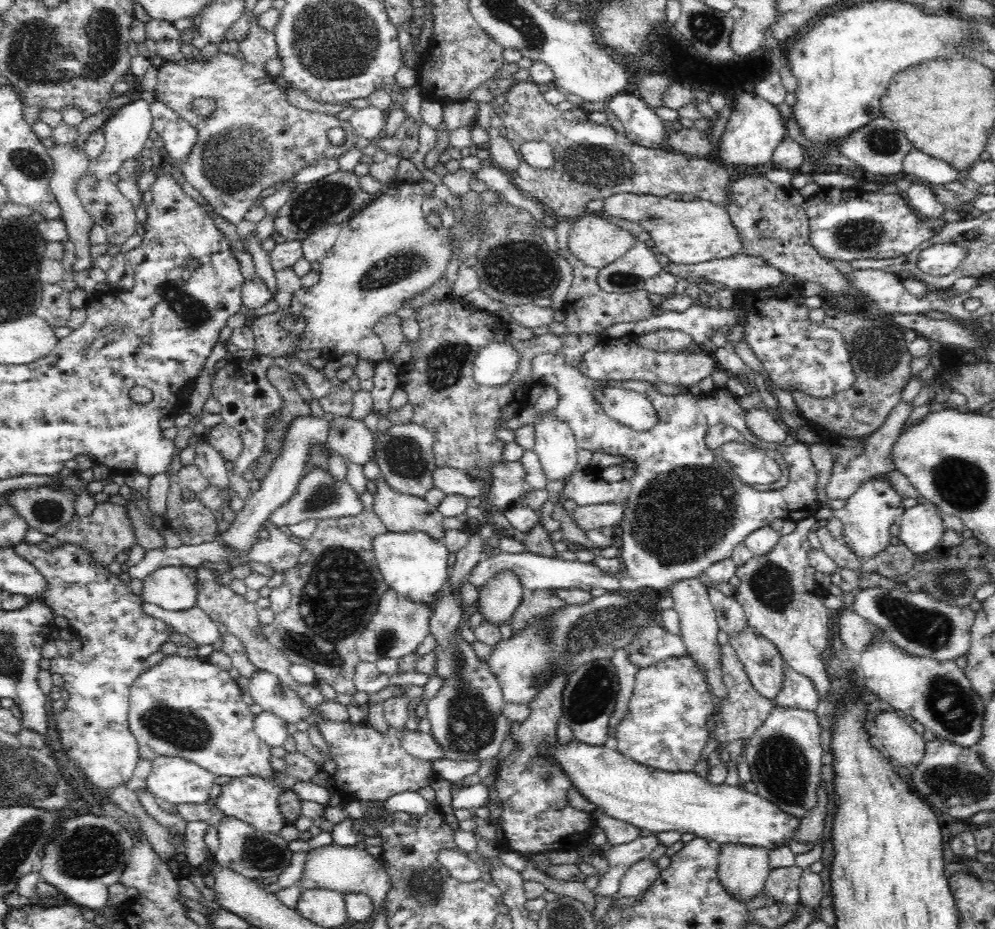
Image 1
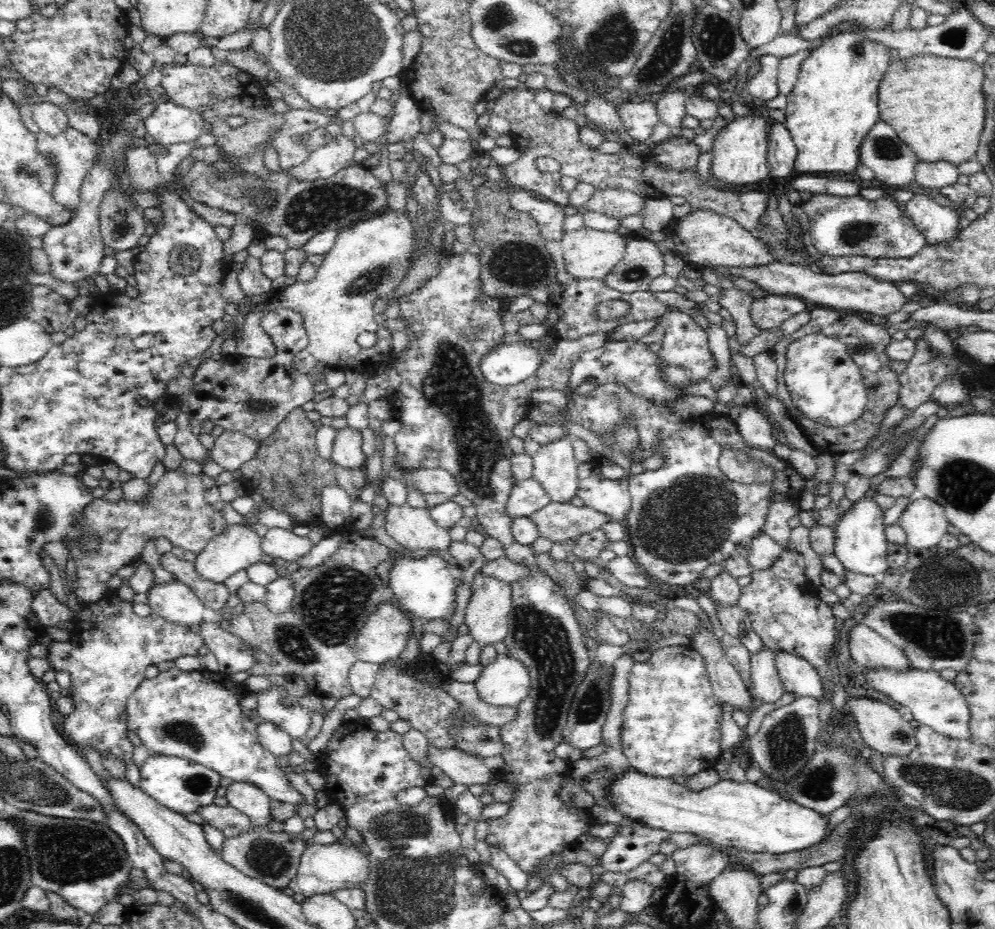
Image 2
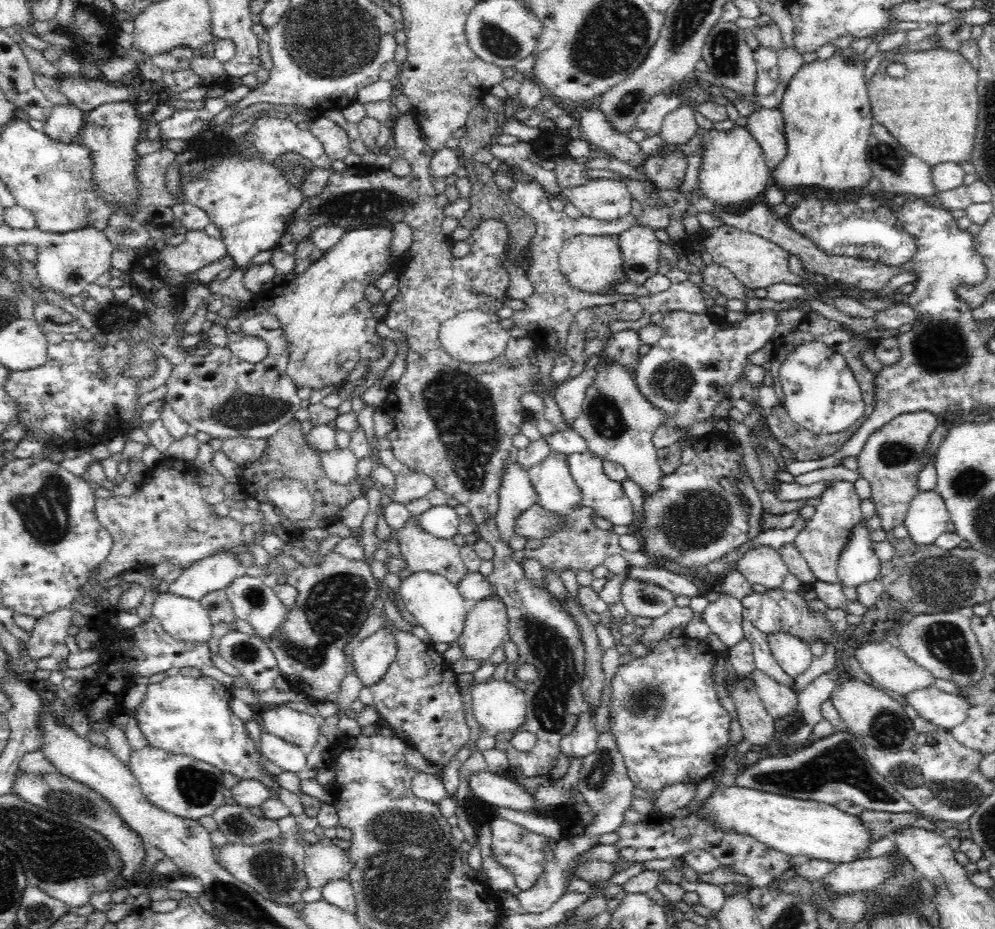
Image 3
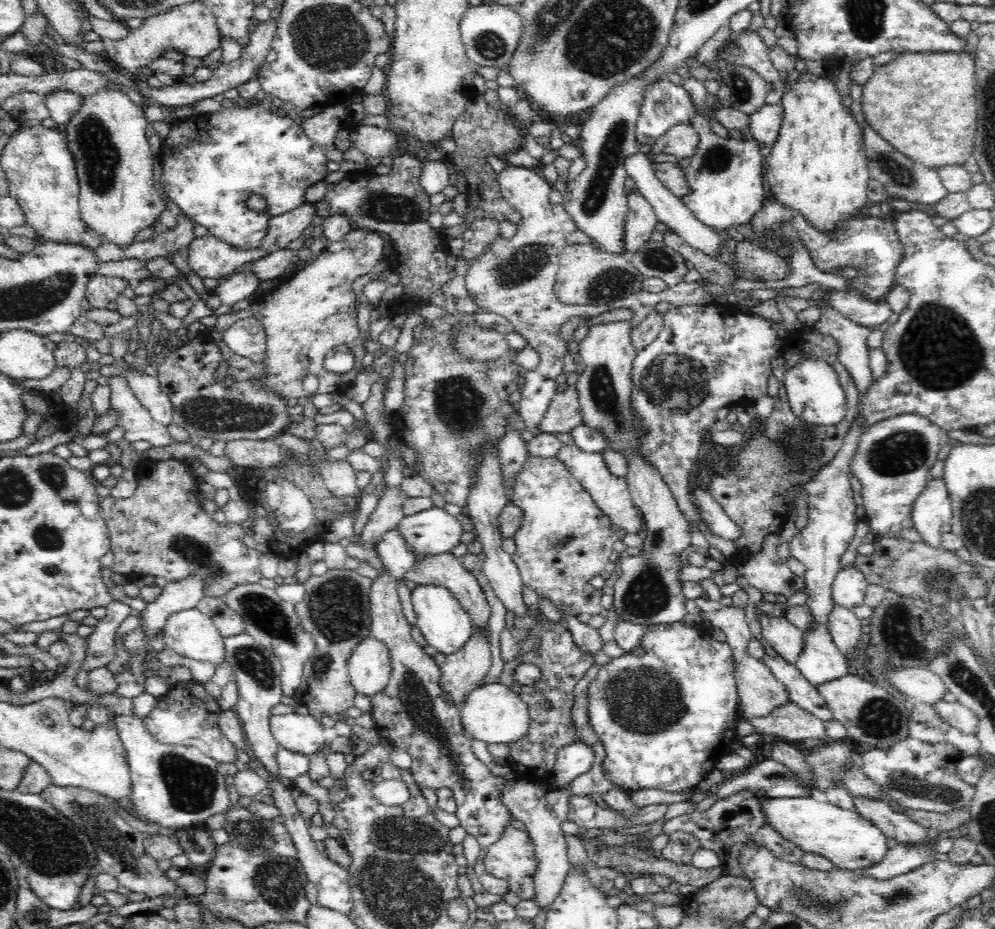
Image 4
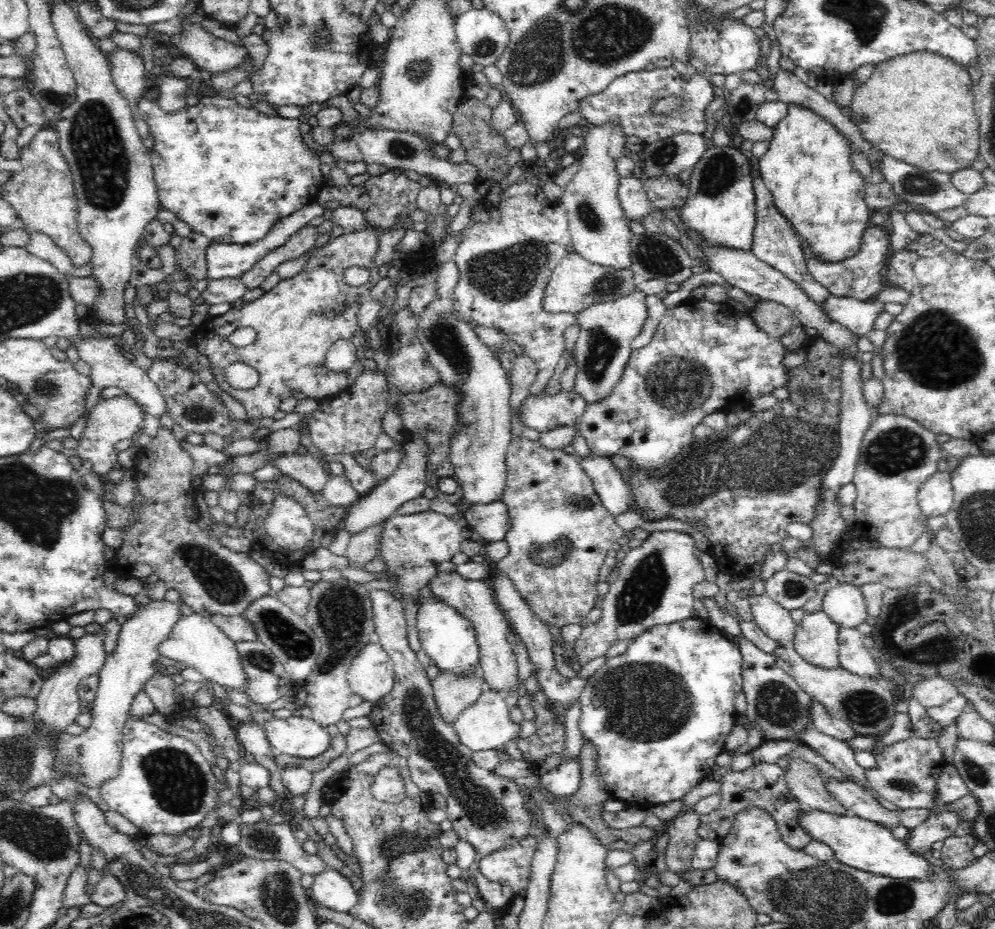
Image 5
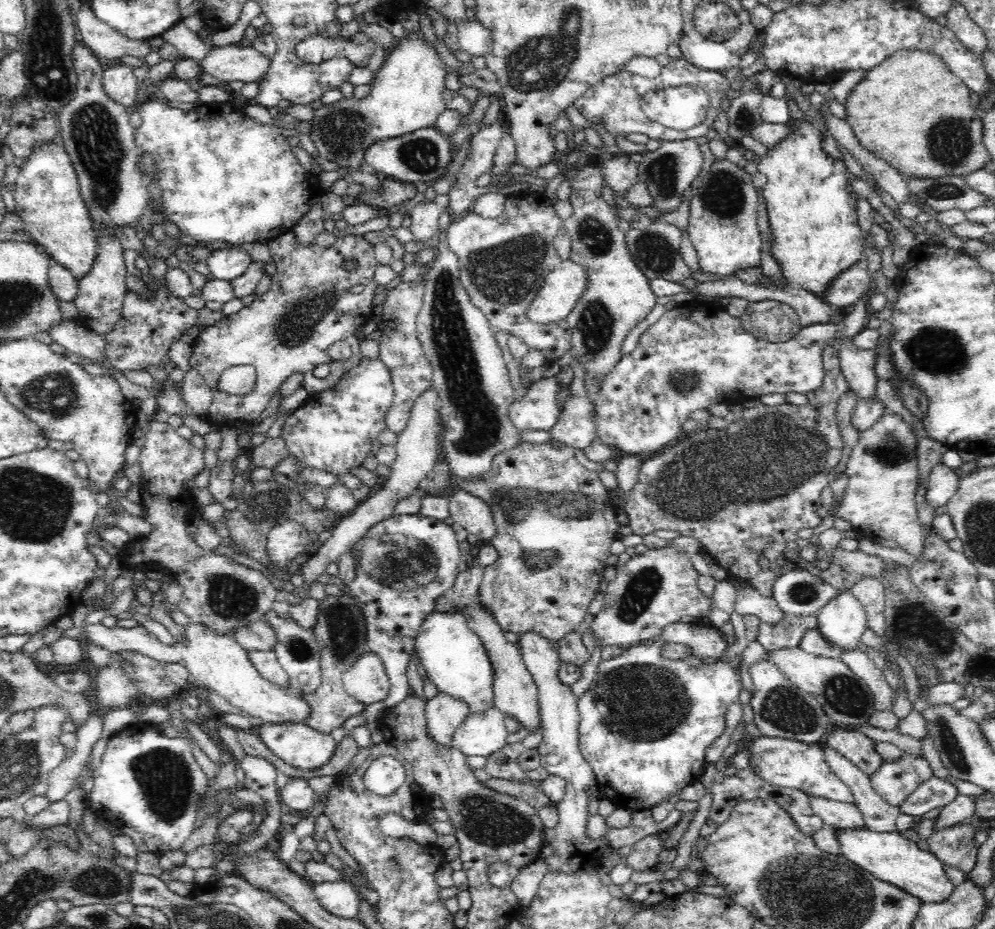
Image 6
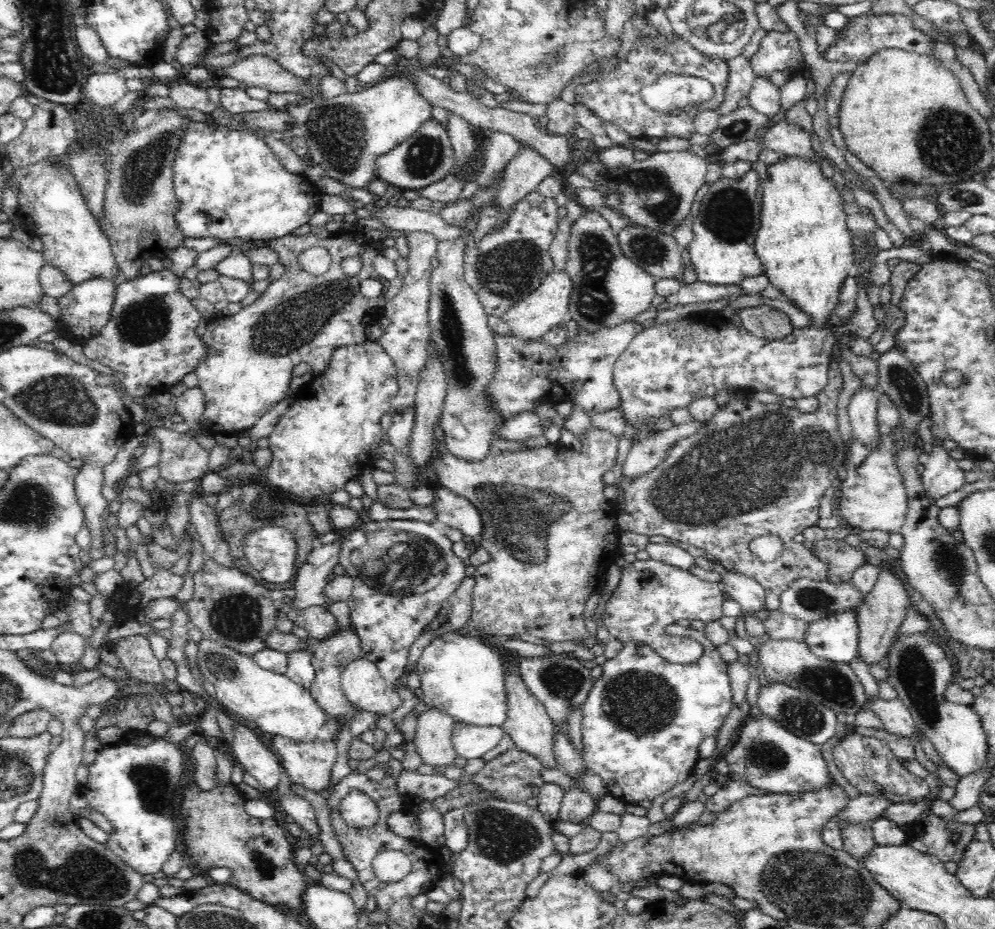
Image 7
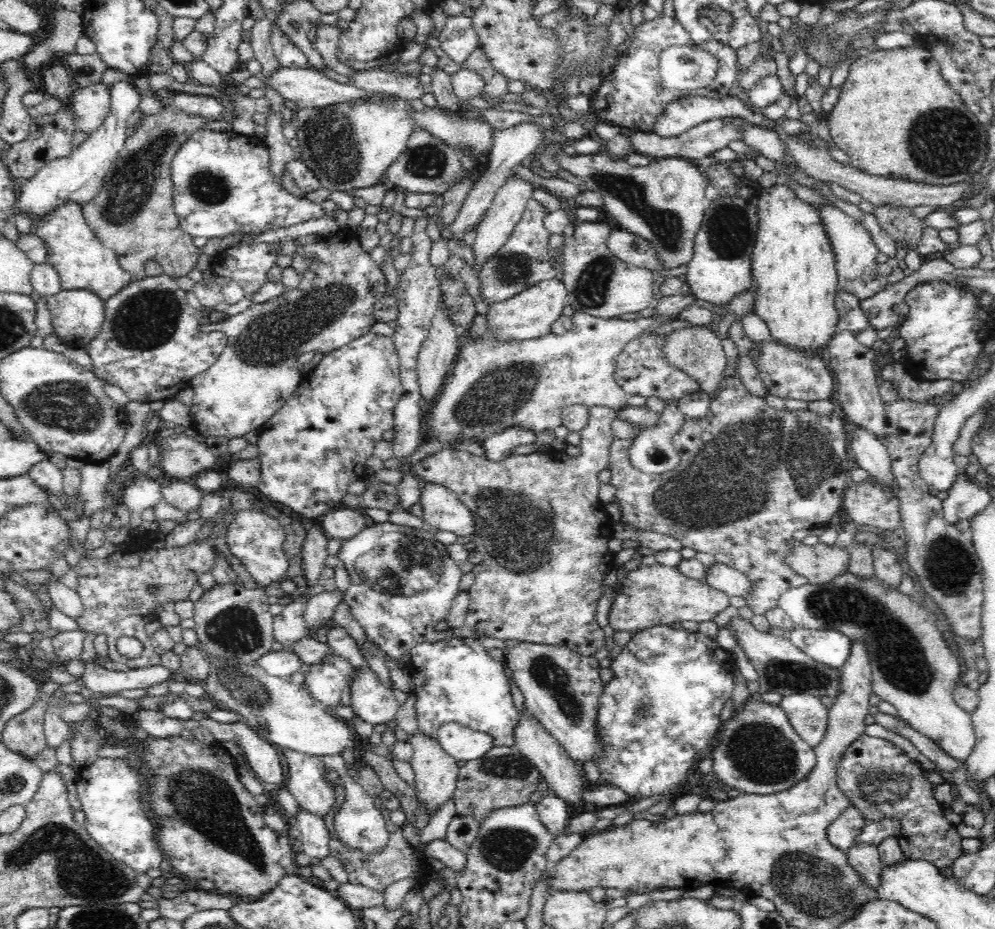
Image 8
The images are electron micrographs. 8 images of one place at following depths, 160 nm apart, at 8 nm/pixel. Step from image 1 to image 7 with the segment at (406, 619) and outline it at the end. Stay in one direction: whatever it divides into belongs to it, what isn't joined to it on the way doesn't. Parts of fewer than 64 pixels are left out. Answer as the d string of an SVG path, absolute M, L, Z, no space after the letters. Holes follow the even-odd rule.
M363 657L342 672L341 687L351 703L374 715L388 716L402 704L400 695L390 691L376 664Z

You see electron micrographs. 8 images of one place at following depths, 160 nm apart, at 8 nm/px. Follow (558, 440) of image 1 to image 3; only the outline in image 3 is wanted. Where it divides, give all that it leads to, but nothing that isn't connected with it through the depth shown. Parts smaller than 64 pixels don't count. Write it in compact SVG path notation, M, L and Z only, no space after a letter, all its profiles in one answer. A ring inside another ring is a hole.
M552 451L542 462L531 465L527 473L530 477L531 486L535 490L535 504L542 507L543 510L551 512L551 516L557 516L561 521L551 528L549 535L527 538L523 546L524 559L535 558L542 564L542 571L554 569L558 576L560 576L563 568L571 568L575 572L577 570L592 571L613 555L623 557L624 562L632 566L642 568L660 566L657 560L648 556L642 550L628 552L628 550L622 549L618 534L615 534L612 530L599 529L592 523L590 515L595 513L592 508L582 504L581 490L572 478L564 453Z

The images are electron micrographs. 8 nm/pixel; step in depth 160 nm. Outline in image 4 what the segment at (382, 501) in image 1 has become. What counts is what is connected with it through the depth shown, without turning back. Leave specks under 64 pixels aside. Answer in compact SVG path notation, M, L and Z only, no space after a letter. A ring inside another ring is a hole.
M451 551L444 555L436 556L425 556L424 559L416 559L415 565L410 568L406 574L404 574L404 579L412 580L420 586L436 586L440 588L448 588L450 593L458 600L458 603L468 612L471 617L472 625L486 639L490 640L489 633L489 618L491 613L491 608L488 605L486 596L482 591L482 588L478 584L478 580L471 572L468 572L462 561L456 557Z

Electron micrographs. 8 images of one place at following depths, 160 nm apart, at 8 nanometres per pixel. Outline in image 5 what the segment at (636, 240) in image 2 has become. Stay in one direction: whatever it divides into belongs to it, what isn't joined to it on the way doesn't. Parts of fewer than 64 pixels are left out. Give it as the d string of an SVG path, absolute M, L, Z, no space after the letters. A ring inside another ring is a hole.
M637 173L629 178L622 178L619 181L618 197L620 205L624 209L627 219L634 220L634 222L642 223L644 216L648 216L650 212L657 210L651 206L647 199L647 192L644 191L643 178Z

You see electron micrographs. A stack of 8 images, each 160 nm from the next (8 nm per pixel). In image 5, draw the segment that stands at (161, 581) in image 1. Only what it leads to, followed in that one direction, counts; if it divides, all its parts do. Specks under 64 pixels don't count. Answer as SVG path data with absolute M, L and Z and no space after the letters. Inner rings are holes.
M194 612L177 621L170 638L156 648L156 655L184 664L186 668L192 668L201 673L207 682L216 682L223 688L246 690L248 686L249 679L245 670L242 669L237 644L226 637L222 630L211 622L211 619L196 615Z

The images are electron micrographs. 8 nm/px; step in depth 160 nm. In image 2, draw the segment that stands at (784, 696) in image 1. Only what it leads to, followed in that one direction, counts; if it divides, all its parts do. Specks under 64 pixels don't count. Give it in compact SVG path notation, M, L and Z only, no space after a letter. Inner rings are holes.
M775 650L775 664L784 691L794 694L794 698L821 698L825 695L820 675L805 658L789 650Z

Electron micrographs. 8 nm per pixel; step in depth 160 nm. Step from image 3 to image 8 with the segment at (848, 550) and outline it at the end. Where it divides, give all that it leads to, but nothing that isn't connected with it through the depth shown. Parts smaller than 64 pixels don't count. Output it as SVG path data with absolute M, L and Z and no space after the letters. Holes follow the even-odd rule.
M796 627L787 636L792 644L815 663L840 670L848 661L851 648L854 646L850 638L836 631L816 632Z

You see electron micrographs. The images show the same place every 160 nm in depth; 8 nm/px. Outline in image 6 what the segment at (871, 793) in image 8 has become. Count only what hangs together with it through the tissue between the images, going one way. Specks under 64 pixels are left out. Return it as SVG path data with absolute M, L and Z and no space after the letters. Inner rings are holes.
M836 725L826 732L826 743L868 777L884 763L884 759L874 749L874 740L855 729ZM963 822L961 824L951 825L950 828L934 830L930 838L926 839L926 842L929 844L930 852L934 853L944 865L948 865L952 869L960 869L960 871L968 874L977 864L976 856L979 848L976 847L974 834L976 834L976 828L972 827L972 825L966 825Z

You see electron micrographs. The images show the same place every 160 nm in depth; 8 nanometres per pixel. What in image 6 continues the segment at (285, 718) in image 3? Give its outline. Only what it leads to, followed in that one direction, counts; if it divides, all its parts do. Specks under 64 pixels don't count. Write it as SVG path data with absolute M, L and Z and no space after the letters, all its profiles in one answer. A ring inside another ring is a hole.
M306 724L297 727L262 725L259 736L271 754L299 772L318 772L333 758L337 747L331 735L323 735Z

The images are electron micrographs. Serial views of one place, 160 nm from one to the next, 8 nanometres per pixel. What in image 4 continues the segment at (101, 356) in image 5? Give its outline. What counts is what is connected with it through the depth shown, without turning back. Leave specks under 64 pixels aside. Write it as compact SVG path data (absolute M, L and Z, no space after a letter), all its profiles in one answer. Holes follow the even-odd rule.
M108 364L99 367L100 374L112 378L118 374L126 377L128 385L134 396L148 409L152 418L165 427L170 426L173 422L173 404L169 396L162 392L158 377L140 374L133 370L123 370L120 367Z

